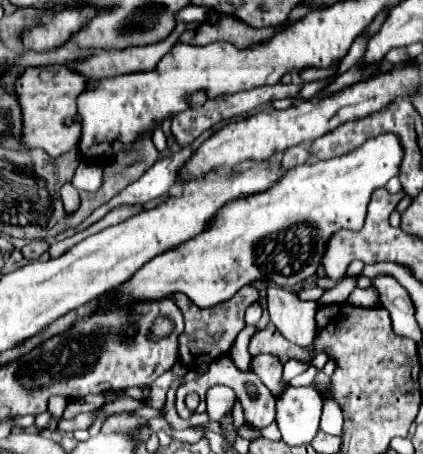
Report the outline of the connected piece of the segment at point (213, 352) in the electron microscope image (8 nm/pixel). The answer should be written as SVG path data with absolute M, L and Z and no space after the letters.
M242 287L232 299L218 303L208 309L196 307L186 295L174 293L174 303L184 315L184 331L178 337L178 353L180 353L180 363L188 369L196 369L202 363L210 363L222 355L226 355L236 339L236 335L244 329L244 309L260 299L260 293L256 287Z

